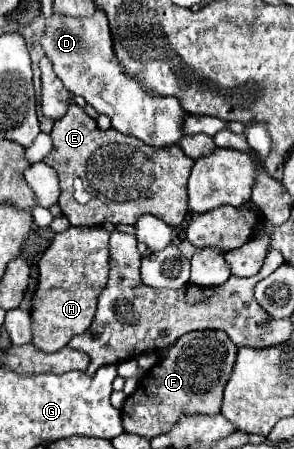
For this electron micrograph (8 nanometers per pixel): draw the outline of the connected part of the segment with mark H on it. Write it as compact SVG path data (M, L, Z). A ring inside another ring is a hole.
M70 226L54 236L54 242L38 262L38 288L32 298L32 344L44 352L56 352L76 334L82 334L94 320L96 300L108 282L108 238L102 226Z

